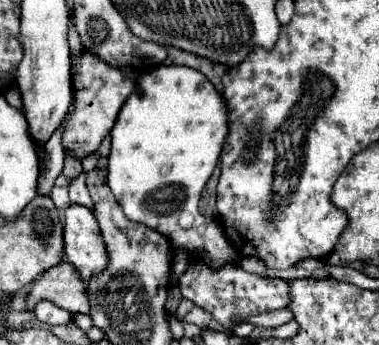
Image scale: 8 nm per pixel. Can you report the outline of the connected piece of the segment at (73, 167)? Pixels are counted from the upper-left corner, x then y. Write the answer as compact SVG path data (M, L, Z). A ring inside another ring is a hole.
M66 152L64 156L64 167L62 172L70 183L71 180L76 178L80 173L83 172L82 163L79 159L76 159L76 157L72 157L72 155Z

